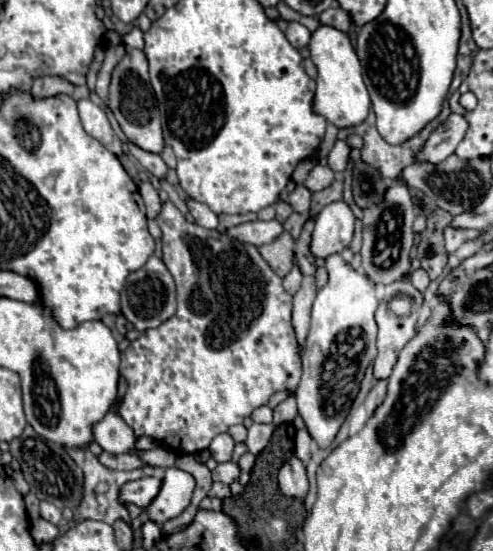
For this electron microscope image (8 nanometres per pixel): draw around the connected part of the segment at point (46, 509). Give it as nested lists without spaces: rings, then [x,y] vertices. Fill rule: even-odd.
[[[41,501],[41,517],[53,525],[61,523],[61,509],[57,509],[53,503]]]

